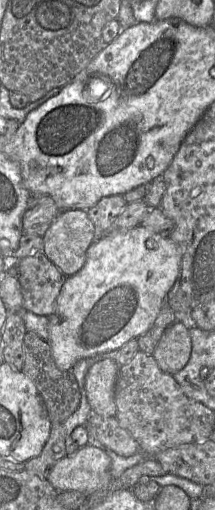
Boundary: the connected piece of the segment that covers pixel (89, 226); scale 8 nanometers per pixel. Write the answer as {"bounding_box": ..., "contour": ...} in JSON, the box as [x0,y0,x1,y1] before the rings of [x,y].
{"bounding_box":[43,209,98,277],"contour":[[[64,209],[43,235],[43,252],[68,277],[83,267],[87,250],[97,236],[98,229],[87,210]]]}

